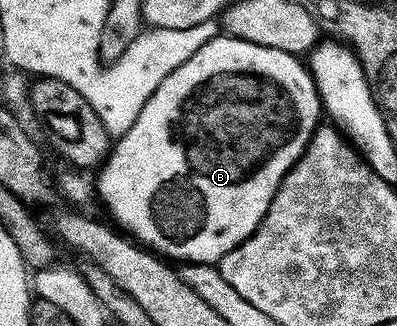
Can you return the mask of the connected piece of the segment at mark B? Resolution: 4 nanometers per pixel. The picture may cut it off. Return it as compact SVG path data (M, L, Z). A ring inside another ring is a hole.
M228 36L212 38L210 42L203 44L203 48L199 48L199 52L195 52L195 56L191 56L191 60L179 64L179 68L175 68L175 72L171 72L167 80L159 84L159 88L155 88L147 104L143 104L135 124L131 124L131 128L127 128L127 132L112 143L109 153L96 171L96 197L101 197L101 202L109 209L110 216L118 222L116 225L142 247L169 260L178 258L181 264L220 263L224 254L231 252L239 243L255 233L275 192L281 187L283 179L289 175L289 169L303 156L322 118L323 107L321 97L317 95L317 86L313 83L306 63L298 55Z

